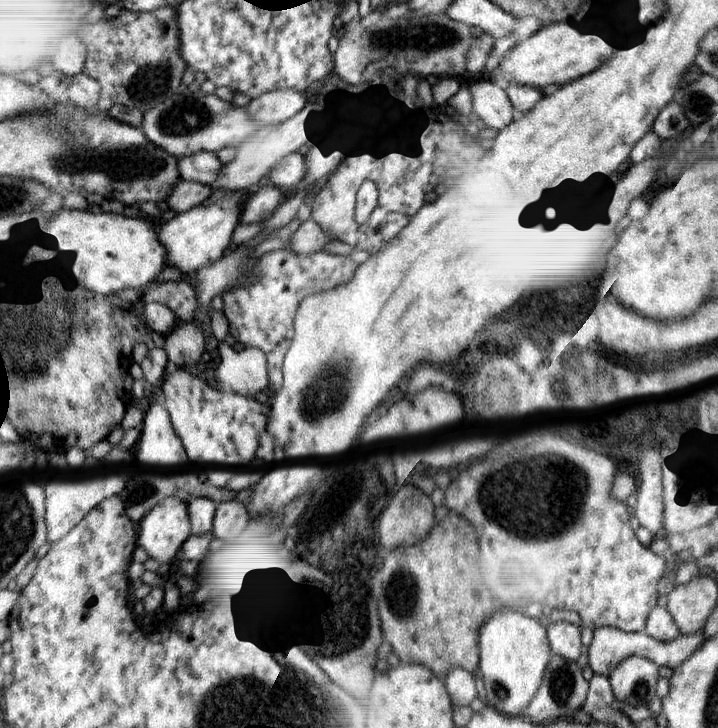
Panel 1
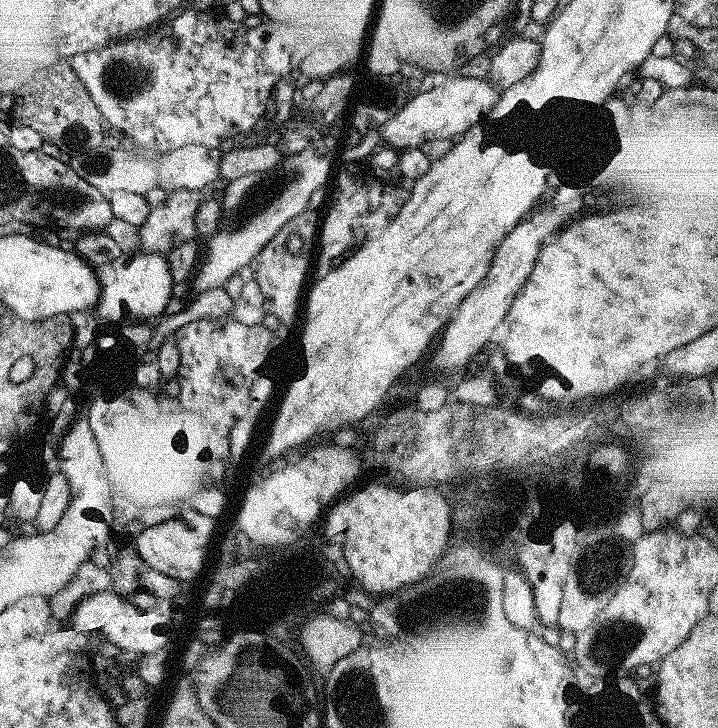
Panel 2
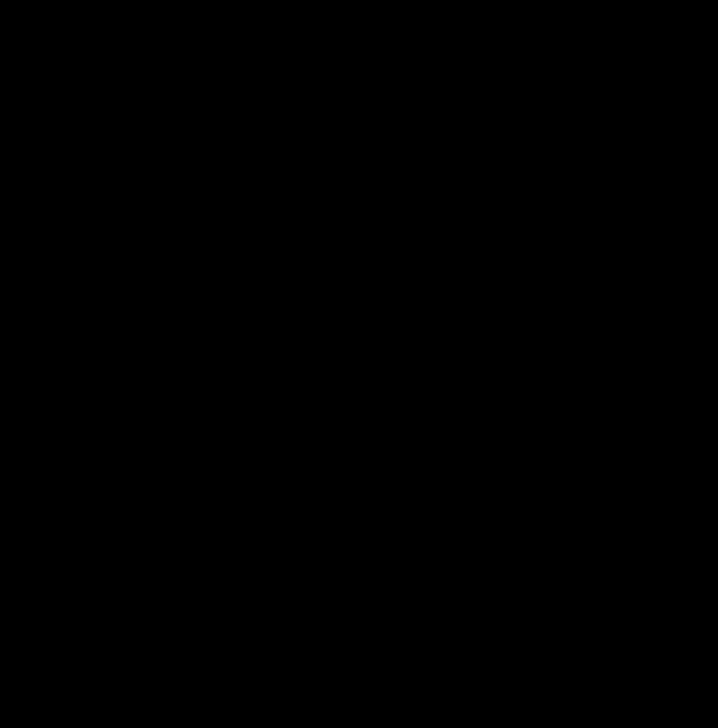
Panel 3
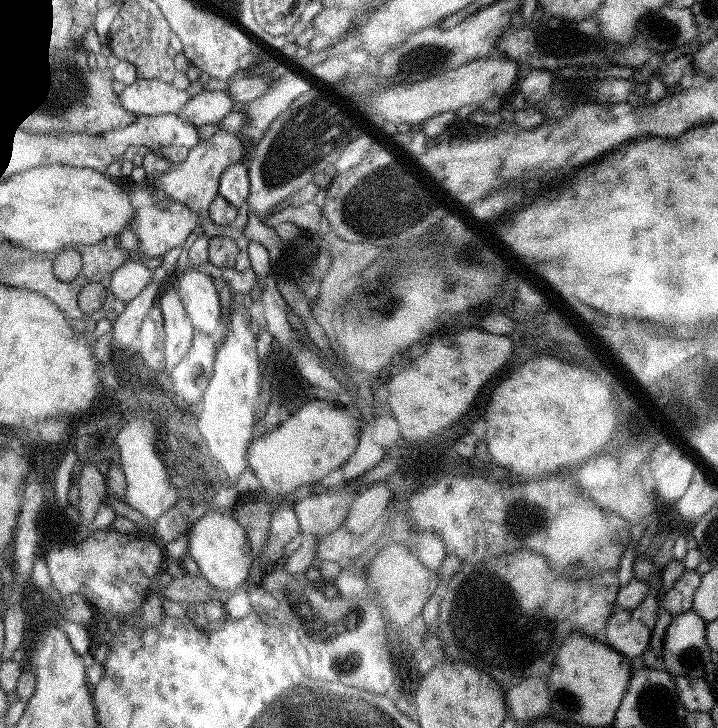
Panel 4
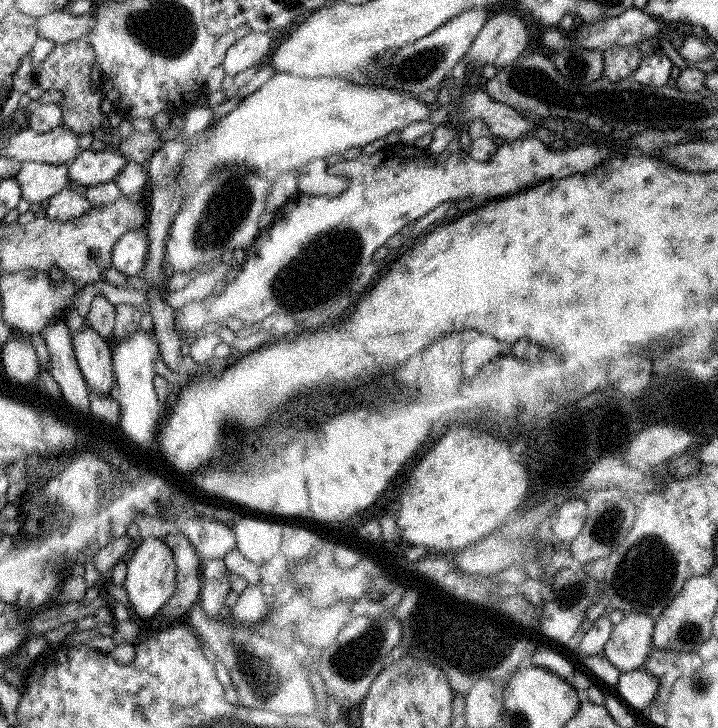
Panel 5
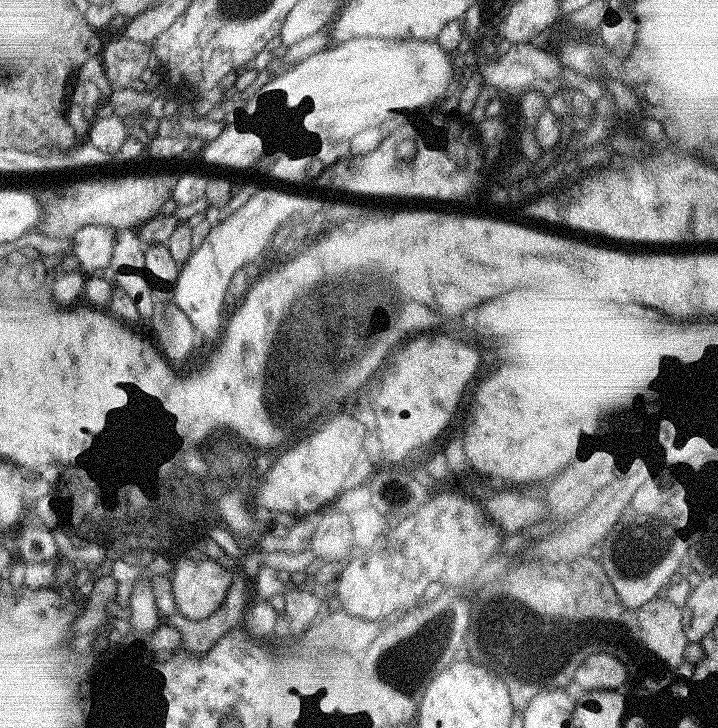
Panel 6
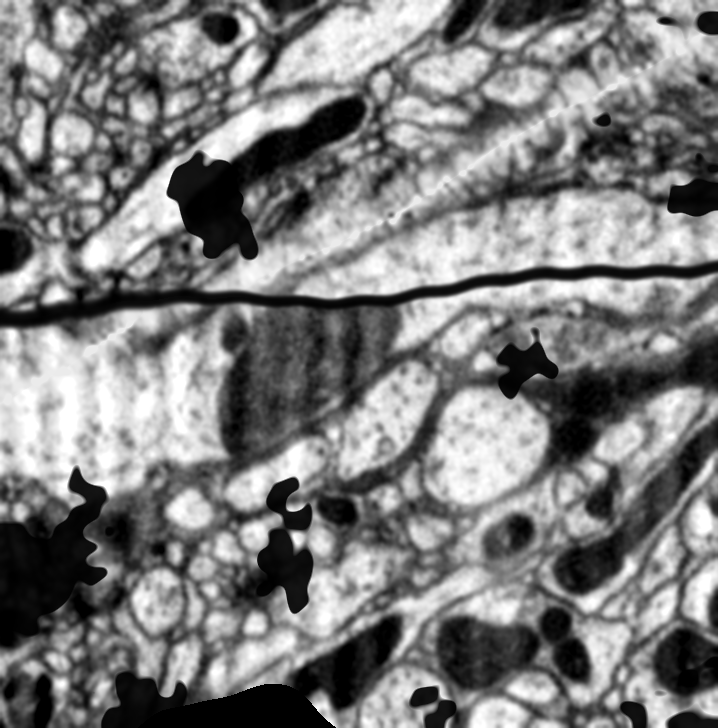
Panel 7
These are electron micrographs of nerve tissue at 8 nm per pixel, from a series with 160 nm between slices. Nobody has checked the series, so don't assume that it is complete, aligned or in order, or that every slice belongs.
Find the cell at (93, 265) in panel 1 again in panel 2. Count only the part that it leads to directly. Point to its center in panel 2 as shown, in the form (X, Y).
(38, 280)

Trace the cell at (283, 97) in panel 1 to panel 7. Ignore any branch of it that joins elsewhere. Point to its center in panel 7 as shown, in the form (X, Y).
(77, 189)

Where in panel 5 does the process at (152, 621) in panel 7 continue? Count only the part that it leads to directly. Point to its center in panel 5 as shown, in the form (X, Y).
(151, 574)

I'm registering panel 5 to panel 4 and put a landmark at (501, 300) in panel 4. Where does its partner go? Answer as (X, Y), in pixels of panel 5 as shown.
(406, 380)

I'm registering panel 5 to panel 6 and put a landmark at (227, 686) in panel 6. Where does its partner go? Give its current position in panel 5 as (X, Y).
(172, 689)

